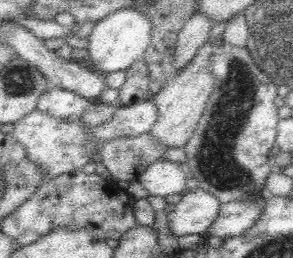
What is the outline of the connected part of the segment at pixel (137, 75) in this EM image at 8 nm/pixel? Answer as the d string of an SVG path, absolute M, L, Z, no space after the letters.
M141 58L125 71L127 80L119 89L118 106L133 104L135 101L151 99L149 91L149 70Z

